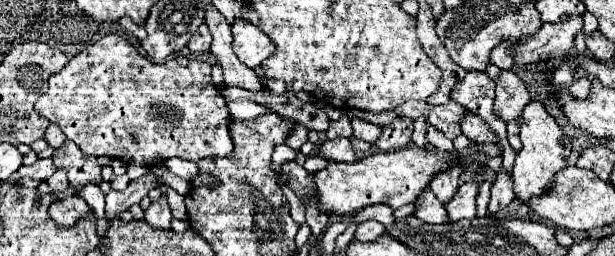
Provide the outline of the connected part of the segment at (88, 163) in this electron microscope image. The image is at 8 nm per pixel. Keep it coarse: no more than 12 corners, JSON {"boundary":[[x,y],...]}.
{"boundary":[[66,141],[52,161],[64,169],[78,193],[88,183],[102,181],[96,157],[86,157]]}

